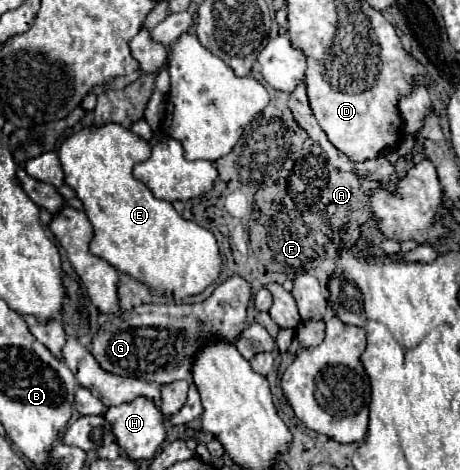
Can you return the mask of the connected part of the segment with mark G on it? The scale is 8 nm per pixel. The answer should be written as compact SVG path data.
M230 277L224 283L220 283L214 293L200 305L138 305L130 311L122 311L114 317L110 317L102 327L100 333L92 339L90 353L94 359L98 359L100 367L104 371L110 371L114 375L122 377L136 377L144 381L154 381L154 383L172 383L176 379L188 379L190 377L190 367L192 367L192 355L196 349L212 337L222 337L226 341L234 341L238 333L246 327L246 305L250 301L250 287L242 277Z

